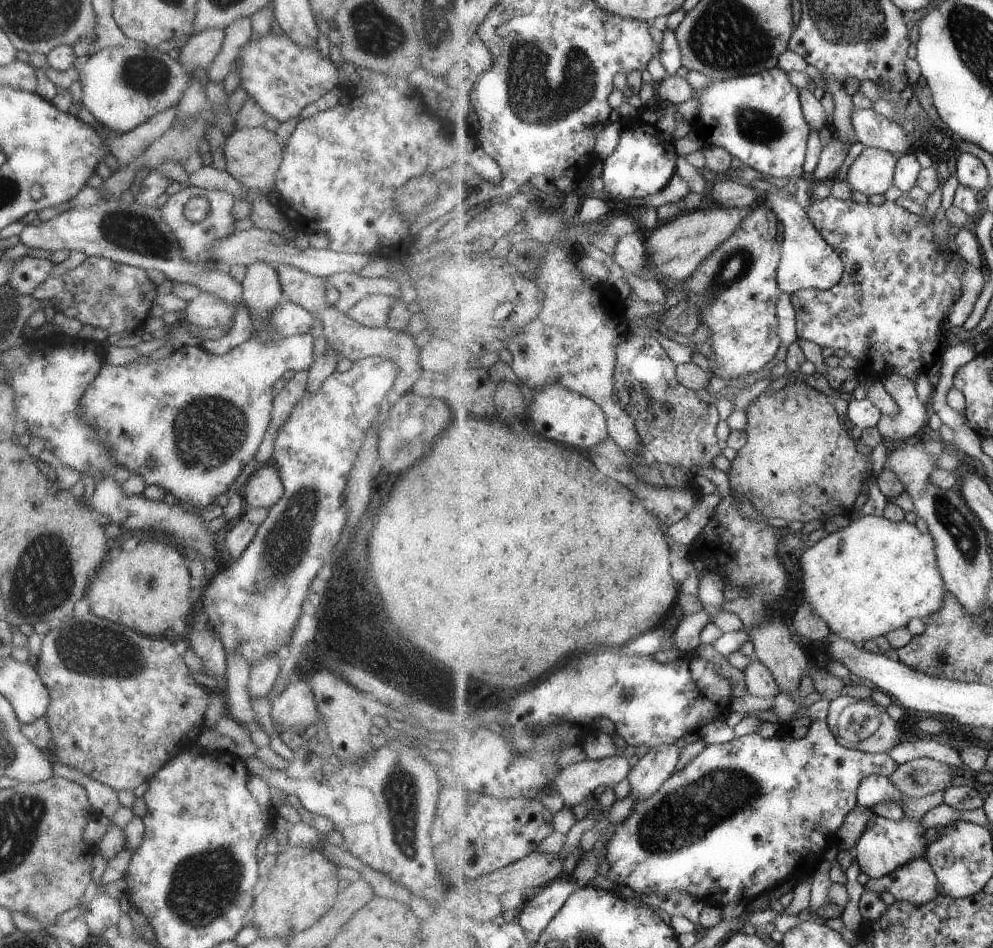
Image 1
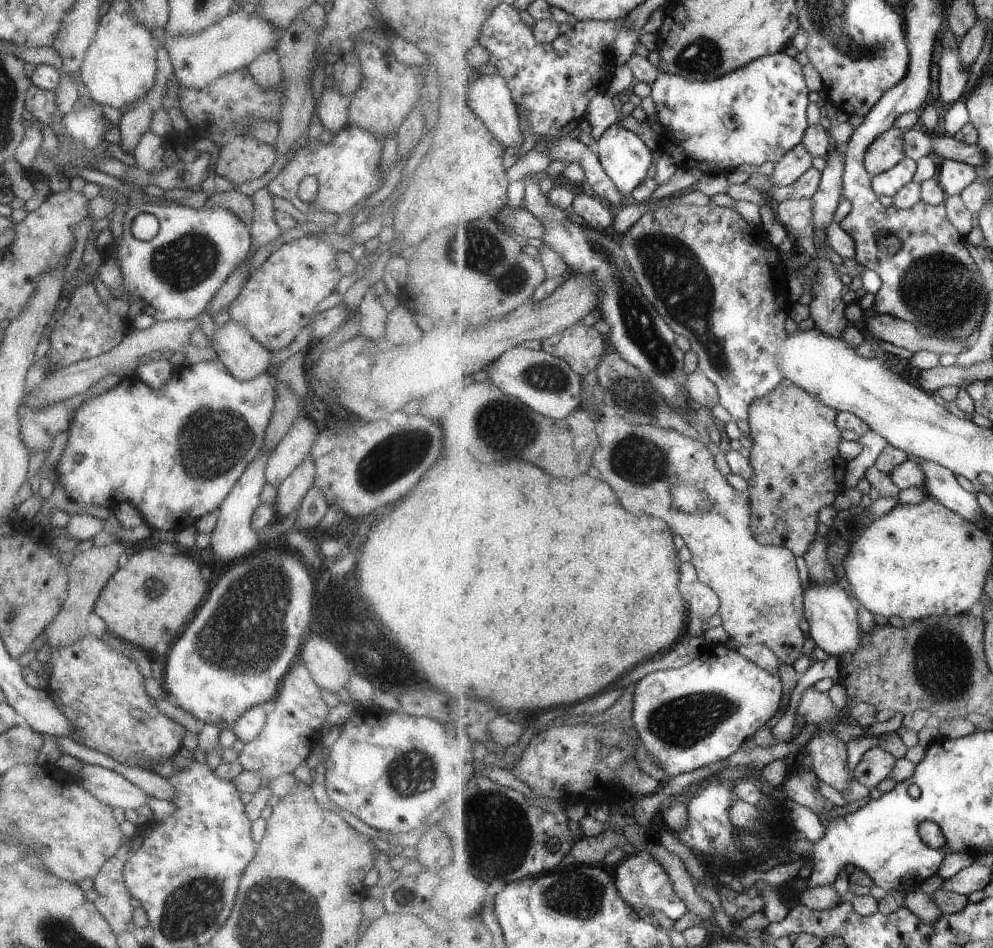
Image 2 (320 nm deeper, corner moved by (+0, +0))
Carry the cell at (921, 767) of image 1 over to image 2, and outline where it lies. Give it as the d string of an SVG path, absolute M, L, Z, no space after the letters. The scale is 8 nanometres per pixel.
M873 747L866 751L853 770L854 778L867 788L873 788L890 778L898 760L881 747Z

